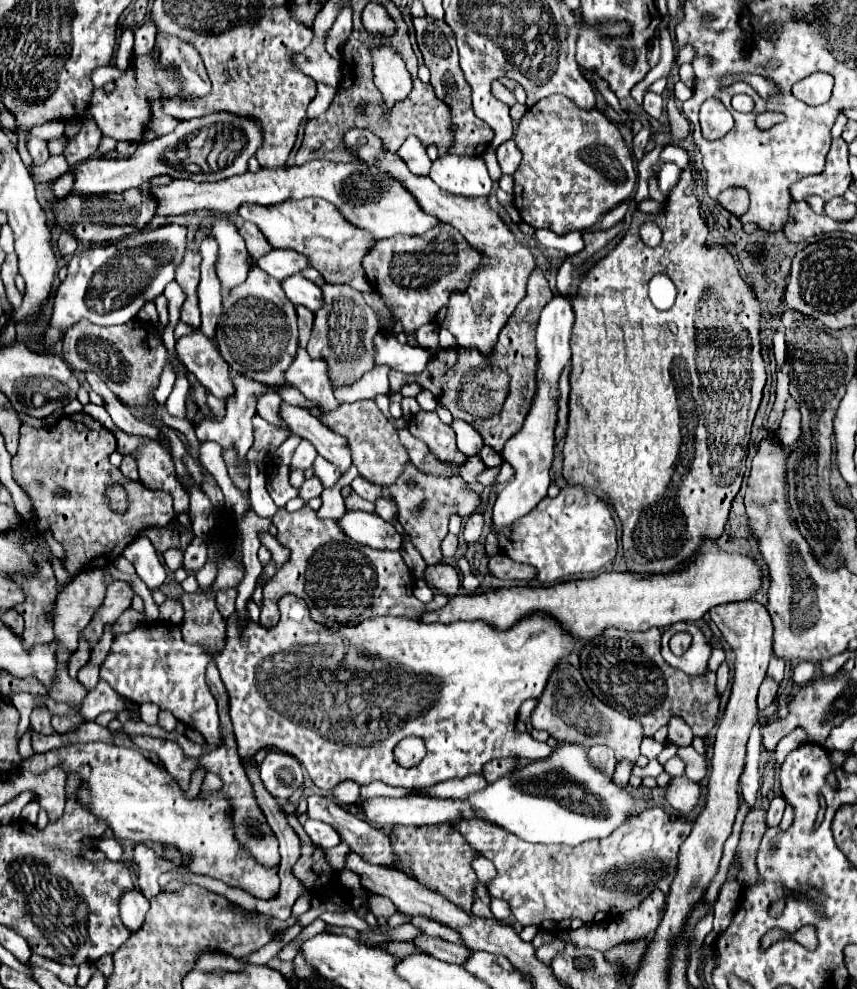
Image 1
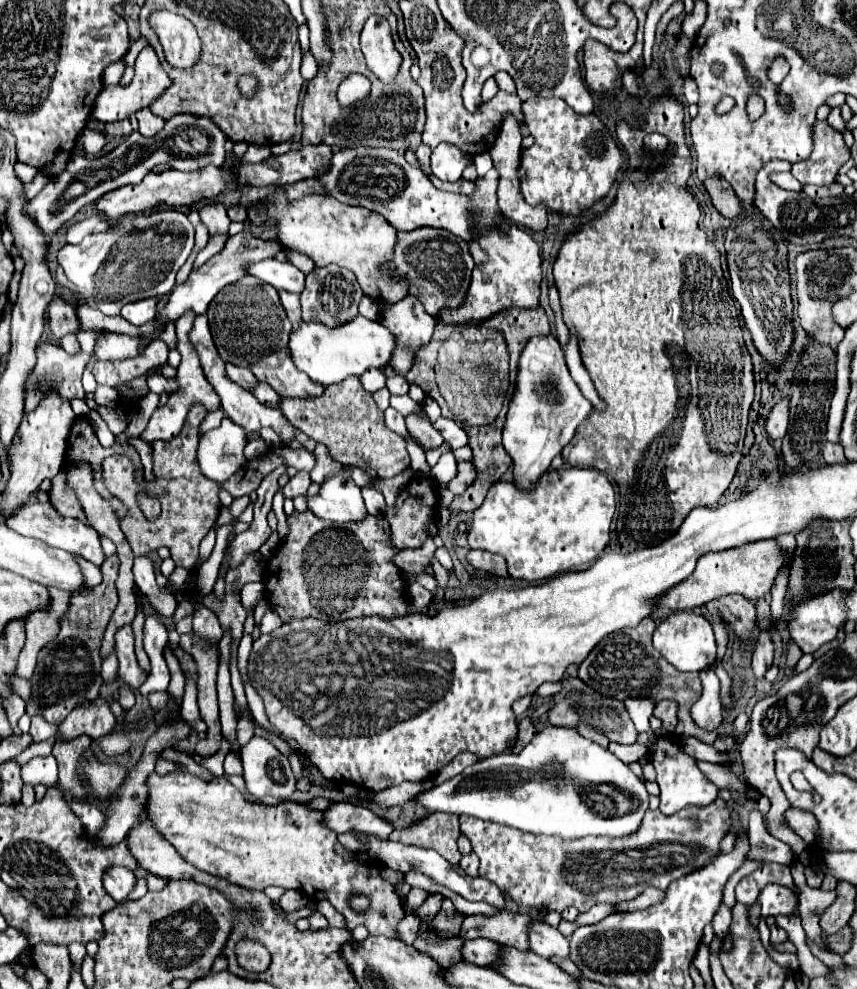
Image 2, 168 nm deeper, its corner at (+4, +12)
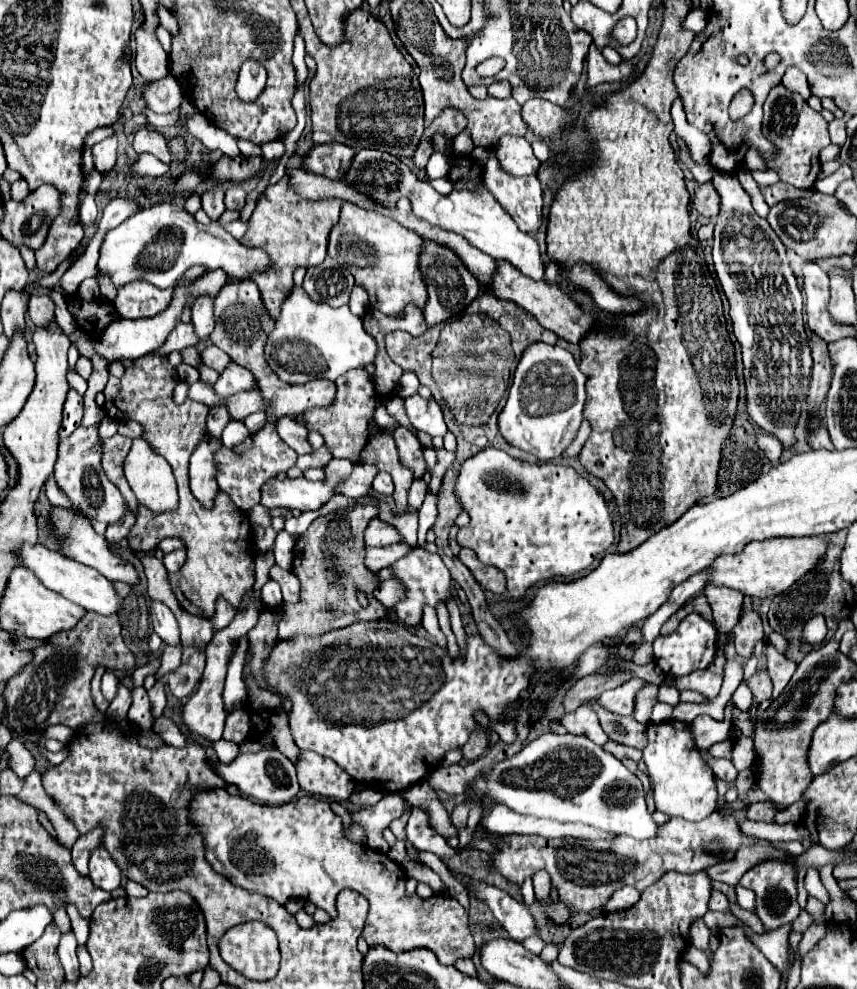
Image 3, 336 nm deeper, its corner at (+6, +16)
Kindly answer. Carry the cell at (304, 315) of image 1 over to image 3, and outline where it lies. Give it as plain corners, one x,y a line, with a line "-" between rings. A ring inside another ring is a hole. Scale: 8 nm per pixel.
279,180
261,194
257,208
249,220
249,230
239,242
251,248
265,250
265,254
271,260
269,270
259,274
253,272
253,276
249,276
249,280
253,280
259,286
269,316
277,318
283,300
293,288
293,270
299,266
309,268
325,260
329,232
339,220
339,210
341,210
341,200
319,200
319,202
303,200
301,196
295,194
293,188
289,188
287,180

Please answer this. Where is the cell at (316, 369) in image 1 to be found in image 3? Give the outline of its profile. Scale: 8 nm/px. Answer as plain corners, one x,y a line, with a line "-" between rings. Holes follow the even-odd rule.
301,286
291,288
289,298
285,298
281,306
281,316
275,320
275,330
265,342
265,360
269,368
289,384
305,384
313,378
337,380
347,370
371,364
375,354
375,340
363,330
361,318
351,314
349,306
331,308
329,304
317,304
309,300
-
279,350
289,358
287,366
279,362

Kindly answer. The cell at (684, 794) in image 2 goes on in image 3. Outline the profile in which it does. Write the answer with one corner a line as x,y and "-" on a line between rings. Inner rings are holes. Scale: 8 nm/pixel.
667,720
663,724
649,724
647,736
649,744
643,750
643,762
647,764
653,780
657,810
667,816
681,816
691,822
707,818
715,810
717,790
709,788
709,766
701,758
699,748
695,746
695,740
691,736
691,726
677,720

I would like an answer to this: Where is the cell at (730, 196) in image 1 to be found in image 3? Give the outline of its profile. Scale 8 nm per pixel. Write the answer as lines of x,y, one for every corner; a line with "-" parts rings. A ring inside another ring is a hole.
711,182
695,186
693,196
691,196
691,208
695,208
699,214
703,214
707,218
717,216
717,212
719,212
719,194
711,186

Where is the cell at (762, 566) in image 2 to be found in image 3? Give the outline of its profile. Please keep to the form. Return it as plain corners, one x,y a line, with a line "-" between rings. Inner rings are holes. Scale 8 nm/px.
813,536
813,538
797,538
797,540
763,540
761,544
753,542
747,544
739,554
733,556
719,556
713,562
711,584
715,586
729,586
743,592
749,598
773,598
785,592
791,584
795,584
805,572
811,572
825,560
827,552
827,538

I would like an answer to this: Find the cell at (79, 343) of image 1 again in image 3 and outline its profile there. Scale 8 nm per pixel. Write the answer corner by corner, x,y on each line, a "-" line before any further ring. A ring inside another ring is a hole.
31,296
29,298
27,314
31,316
35,326
47,326
55,318
53,310
55,310
55,306
49,296

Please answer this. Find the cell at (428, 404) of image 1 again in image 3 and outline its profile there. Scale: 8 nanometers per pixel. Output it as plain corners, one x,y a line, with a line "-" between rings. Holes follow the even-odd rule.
405,372
405,374
401,376
397,394
399,394
401,398
405,398
405,396
409,396
409,394
417,394
417,388
419,388
419,380
417,380
417,376
415,376
413,372

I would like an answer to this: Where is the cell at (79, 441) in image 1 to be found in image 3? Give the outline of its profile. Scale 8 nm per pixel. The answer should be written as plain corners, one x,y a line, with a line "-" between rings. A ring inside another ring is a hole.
116,433
113,437
103,440
103,468
109,480
119,488
119,492
129,502
131,510
137,512
137,498
133,496
125,476
123,476
123,460
131,448
131,440

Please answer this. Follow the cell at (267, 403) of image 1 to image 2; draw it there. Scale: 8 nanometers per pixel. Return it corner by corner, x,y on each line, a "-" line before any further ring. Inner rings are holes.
227,364
227,376
245,390
251,390
251,388
255,388
255,384
259,384
259,380
251,374
251,370
239,368
239,366
233,366
233,364

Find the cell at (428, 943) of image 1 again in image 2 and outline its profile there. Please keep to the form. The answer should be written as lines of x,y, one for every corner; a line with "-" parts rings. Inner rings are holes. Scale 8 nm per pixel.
465,938
461,946
461,956
467,962
479,964
479,966
491,966
499,956
499,948
493,940
487,940
487,938
475,938
475,940

